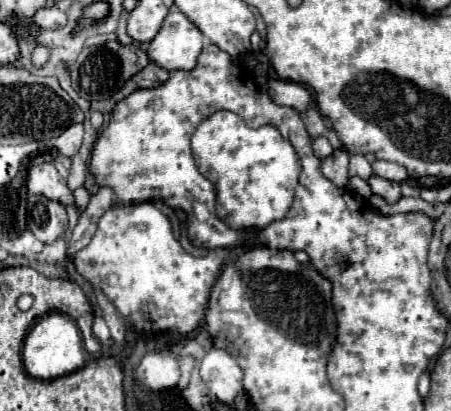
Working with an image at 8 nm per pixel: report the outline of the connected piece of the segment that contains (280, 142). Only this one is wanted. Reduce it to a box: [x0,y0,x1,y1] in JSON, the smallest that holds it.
[191,112,301,232]

